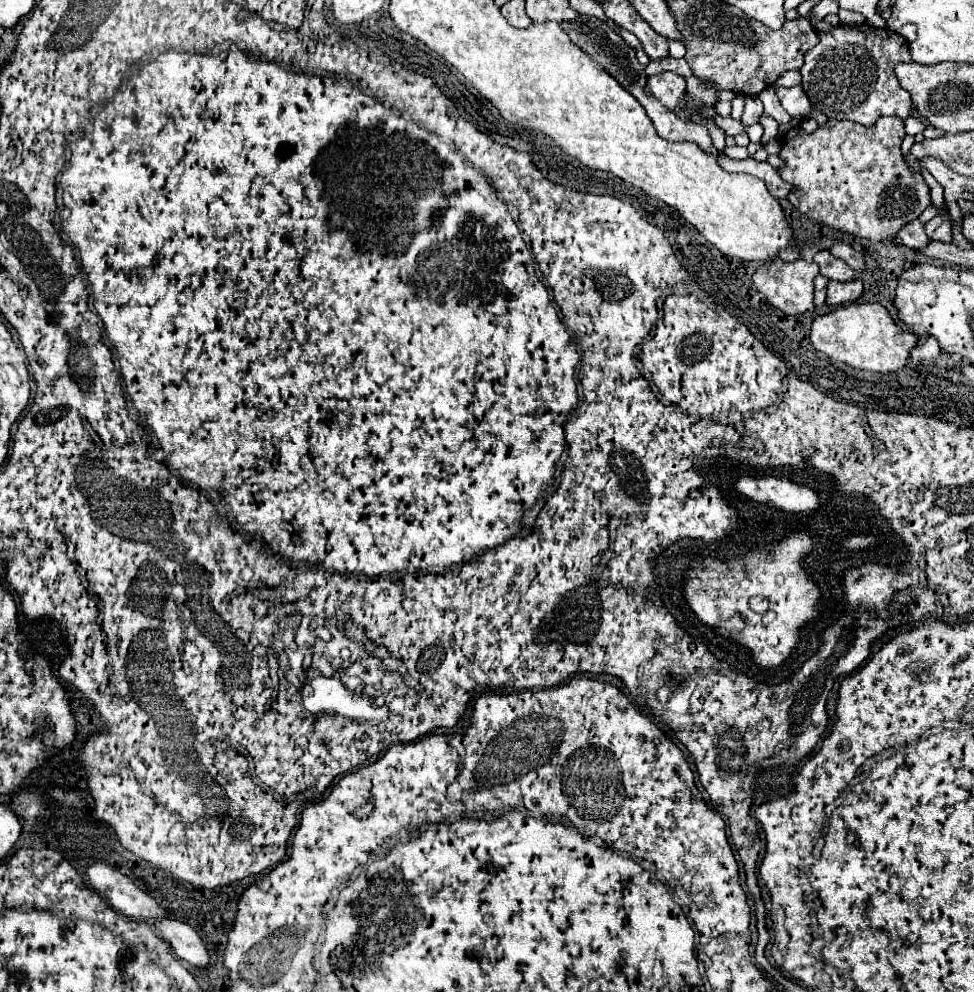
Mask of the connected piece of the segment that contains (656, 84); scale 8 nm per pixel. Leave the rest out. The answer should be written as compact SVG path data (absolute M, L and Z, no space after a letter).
M659 73L649 77L649 87L653 95L669 109L675 111L683 93L685 93L685 79L677 73Z

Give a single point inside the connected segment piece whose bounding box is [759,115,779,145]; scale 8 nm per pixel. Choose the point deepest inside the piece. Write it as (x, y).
(769, 127)

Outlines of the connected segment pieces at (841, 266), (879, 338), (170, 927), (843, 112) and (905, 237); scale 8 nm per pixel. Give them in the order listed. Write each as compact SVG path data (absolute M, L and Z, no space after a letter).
M819 251L815 255L815 263L821 267L821 275L827 279L833 279L833 281L855 279L855 271L845 261L831 255L831 251Z
M879 303L847 305L815 317L809 339L813 347L827 357L871 373L893 373L901 369L907 363L909 351L917 345L917 335L895 325L889 311Z
M165 919L159 923L153 923L157 933L175 949L175 955L183 961L187 961L191 967L207 969L209 967L209 953L201 937L195 933L193 927L187 923Z
M863 23L863 25L839 25L833 31L819 31L817 37L819 37L819 43L805 53L805 63L801 67L801 75L803 75L801 87L805 89L813 107L817 107L829 119L857 117L851 121L863 123L867 127L873 125L883 115L895 115L901 119L907 119L911 115L911 109L913 109L911 97L897 83L897 77L893 75L893 67L897 63L911 61L909 43L899 33L889 29L877 29Z
M913 221L913 223L907 223L901 231L899 231L899 239L903 245L915 249L915 251L921 251L923 247L929 245L929 237L925 235L925 229L923 229L923 223L921 221Z

